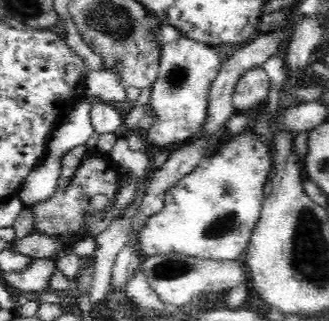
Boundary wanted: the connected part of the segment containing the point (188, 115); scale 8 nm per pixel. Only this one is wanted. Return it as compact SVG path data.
M285 27L261 33L225 58L219 55L214 47L188 37L181 36L171 43L162 45L158 77L152 85L148 106L156 118L154 124L146 131L145 138L149 147L169 149L171 153L163 167L148 175L147 183L144 184L144 195L140 201L139 211L134 217L129 239L117 254L112 267L110 283L114 290L123 291L127 282L141 268L144 258L139 253L139 233L143 229L143 223L147 223L151 215L163 211L165 191L195 169L205 157L211 135L219 131L236 113L232 104L235 83L249 69L263 68L269 57L282 54L281 43L285 41L285 37L290 37L289 29Z

